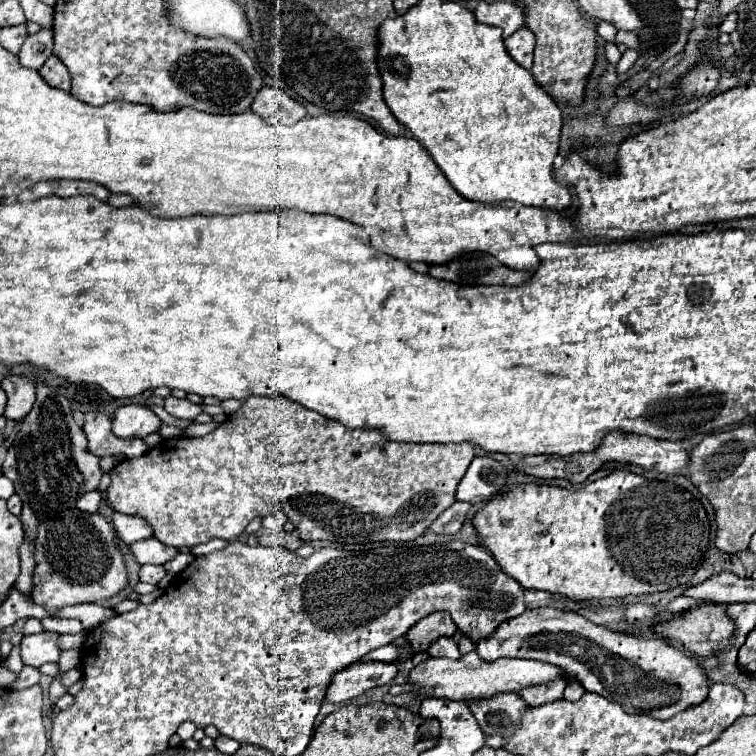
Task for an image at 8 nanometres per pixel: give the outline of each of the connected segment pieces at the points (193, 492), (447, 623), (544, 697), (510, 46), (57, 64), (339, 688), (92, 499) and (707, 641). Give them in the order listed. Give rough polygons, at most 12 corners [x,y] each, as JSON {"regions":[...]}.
{"regions":[[[288,397],[112,471],[164,545],[280,509],[302,541],[414,541],[470,443],[396,443]],[[448,613],[420,619],[408,633],[410,655],[428,651],[440,637],[454,637]],[[566,681],[526,687],[518,691],[526,703],[542,705],[562,699]],[[520,27],[504,39],[510,57],[532,67],[534,33]],[[58,57],[38,73],[50,87],[70,91],[70,73]],[[360,663],[332,677],[326,699],[344,703],[390,683],[398,663]],[[98,491],[82,495],[76,509],[96,513],[102,501]],[[702,601],[654,625],[700,657],[730,647],[724,605]]]}

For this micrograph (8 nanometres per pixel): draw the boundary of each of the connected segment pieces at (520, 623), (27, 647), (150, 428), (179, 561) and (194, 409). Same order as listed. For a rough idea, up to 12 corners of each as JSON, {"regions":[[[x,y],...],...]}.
{"regions":[[[554,607],[476,643],[536,659],[628,713],[670,719],[708,675],[664,639]],[[58,633],[24,635],[22,661],[40,667],[58,661]],[[144,405],[118,407],[112,431],[120,439],[156,433],[162,421]],[[180,551],[164,563],[166,571],[180,573],[192,559],[192,553]],[[187,398],[164,399],[164,409],[178,419],[194,421],[202,405]]]}

